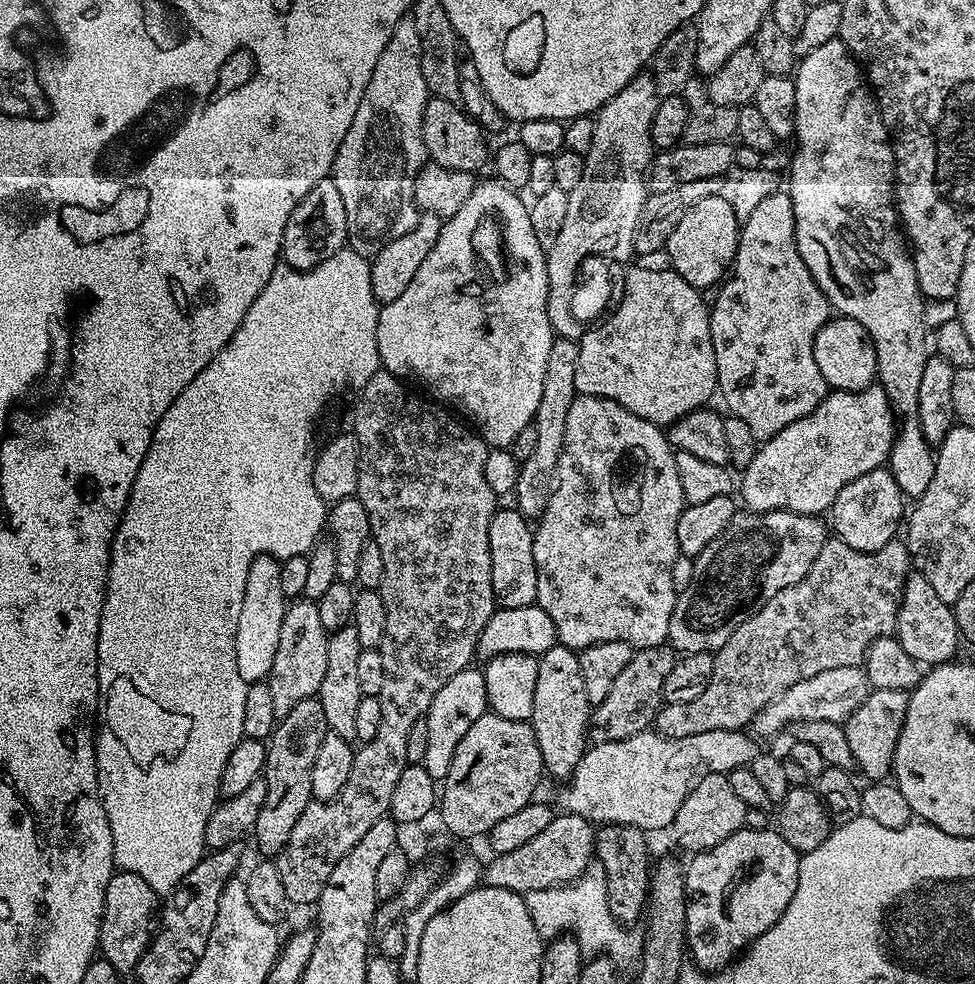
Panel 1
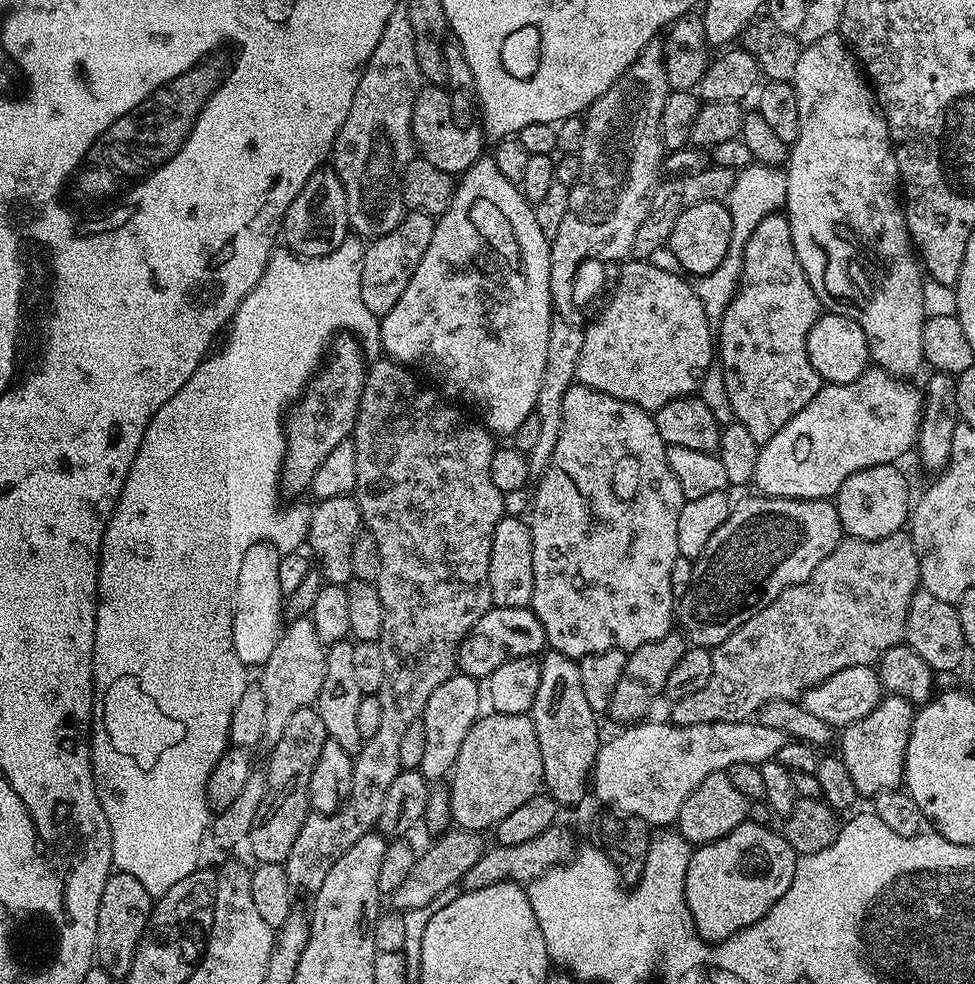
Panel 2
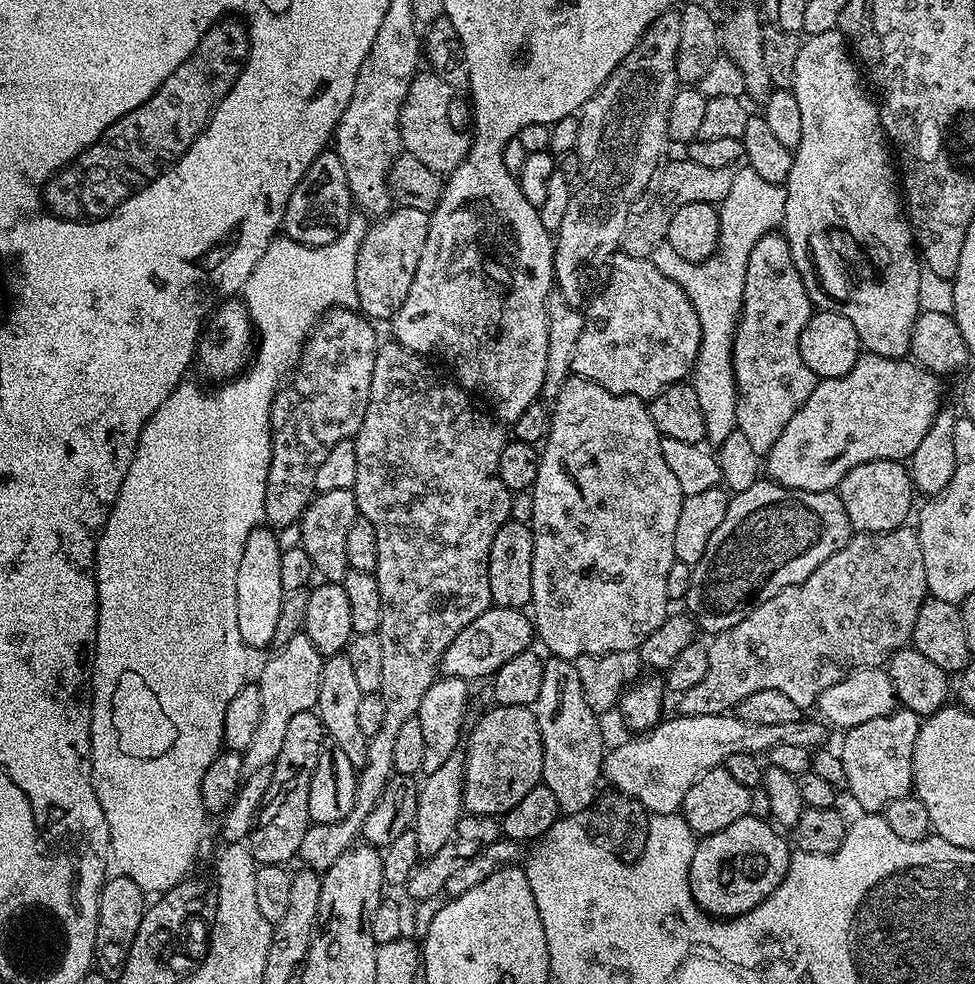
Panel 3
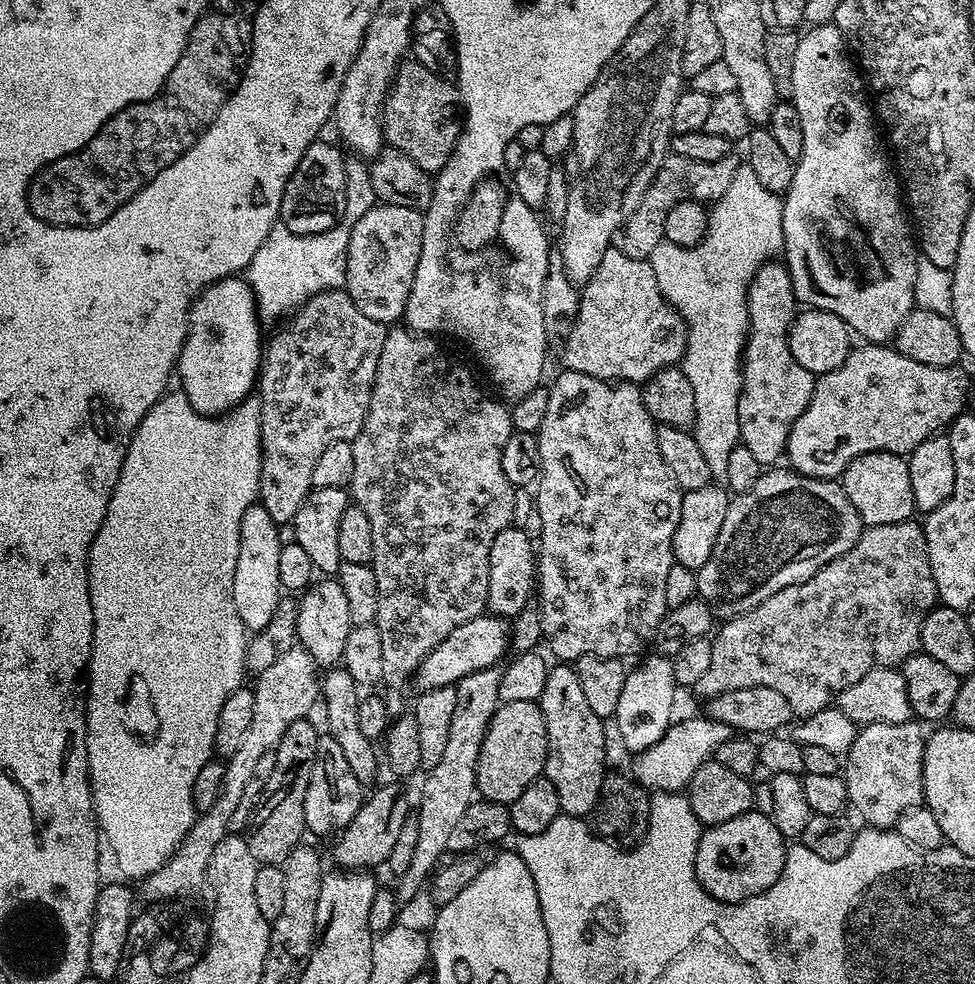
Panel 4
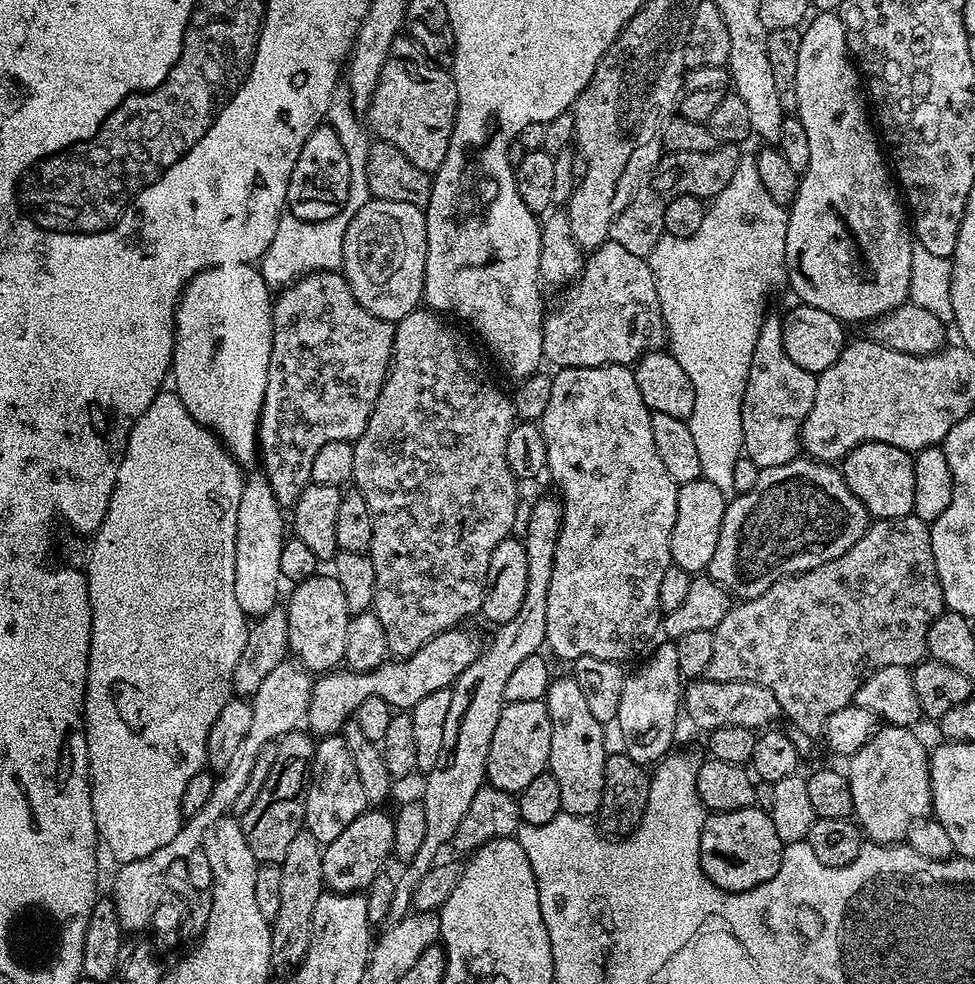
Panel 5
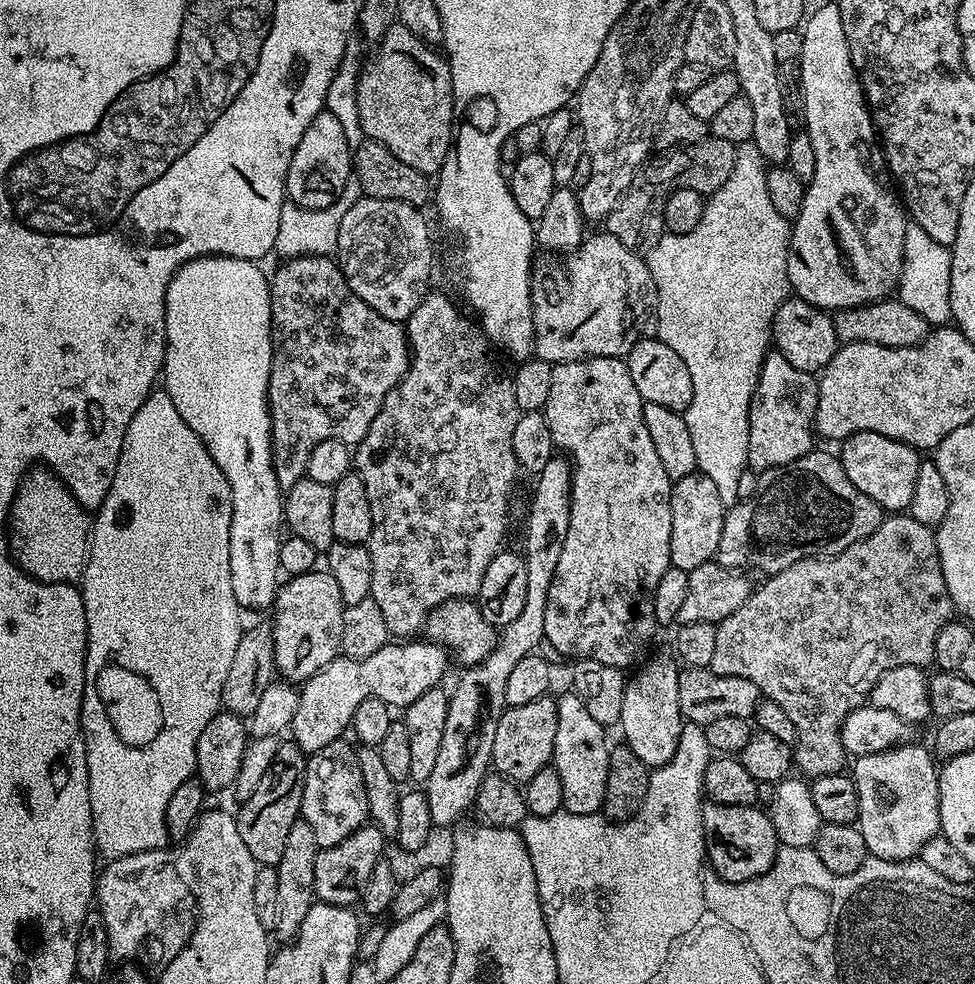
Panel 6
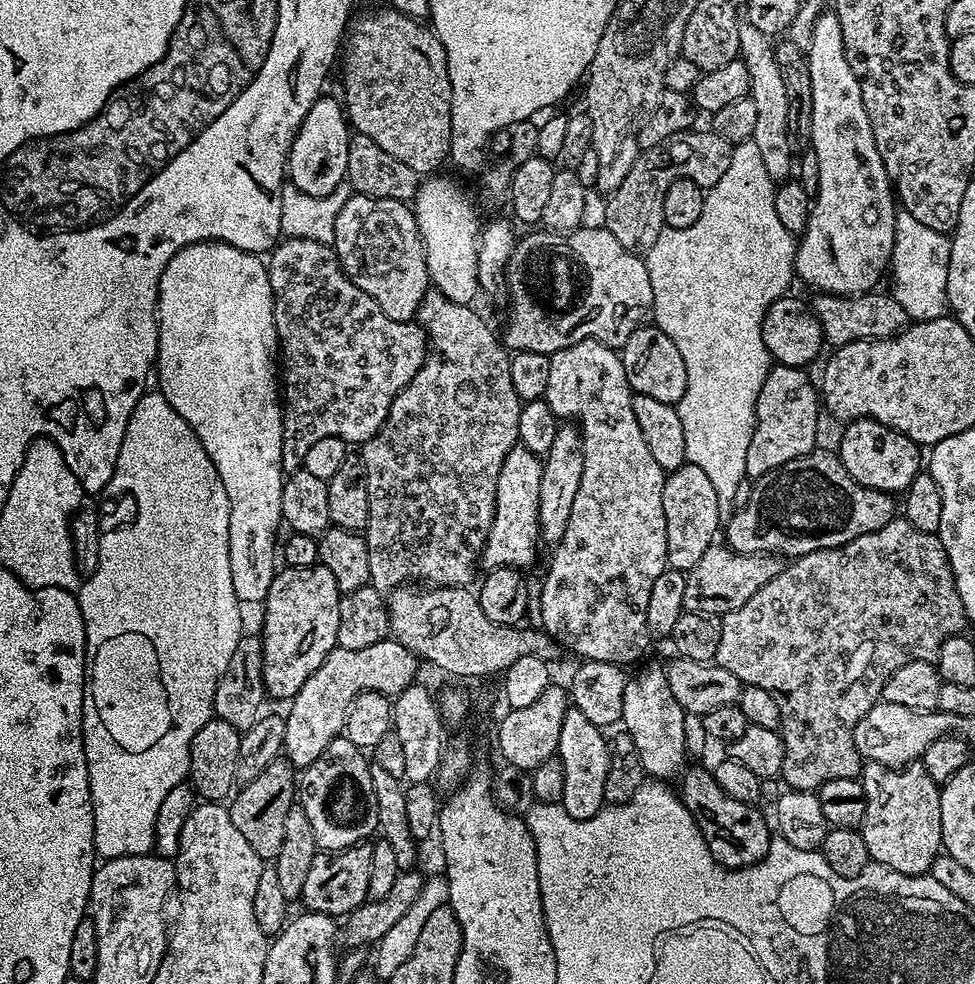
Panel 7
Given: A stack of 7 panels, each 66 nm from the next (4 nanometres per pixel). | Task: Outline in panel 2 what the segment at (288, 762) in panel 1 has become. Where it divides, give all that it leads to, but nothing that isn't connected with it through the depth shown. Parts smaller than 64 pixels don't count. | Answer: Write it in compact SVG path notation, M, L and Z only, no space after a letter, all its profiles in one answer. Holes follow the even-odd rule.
M310 707L295 712L290 717L286 730L282 730L282 738L271 745L272 753L268 756L268 768L266 767L266 794L262 798L262 806L258 806L254 826L246 841L246 848L252 851L253 861L261 864L283 864L290 854L294 838L298 838L298 830L302 830L302 822L306 822L310 811L310 774L314 774L318 754L322 754L322 746L326 741L326 726L315 707Z

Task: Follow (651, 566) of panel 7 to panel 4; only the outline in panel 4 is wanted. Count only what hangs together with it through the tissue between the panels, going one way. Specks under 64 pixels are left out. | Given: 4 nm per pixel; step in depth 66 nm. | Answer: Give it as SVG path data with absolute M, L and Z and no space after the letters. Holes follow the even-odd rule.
M561 371L561 376L557 378L553 384L550 384L548 393L550 394L550 402L546 409L546 418L542 418L542 426L540 431L535 433L538 442L538 454L540 455L540 478L536 492L536 516L540 519L540 540L538 536L538 555L536 558L536 583L538 585L538 607L540 609L540 617L542 618L542 630L544 631L543 639L548 640L548 644L552 647L552 652L556 655L555 659L560 662L574 662L580 656L618 656L621 658L629 658L635 652L643 653L644 647L649 647L650 641L655 637L656 628L662 622L665 612L668 611L666 606L666 574L670 574L670 566L673 564L672 558L672 535L678 526L678 518L682 510L682 498L684 492L678 486L678 482L674 478L674 474L670 474L670 470L666 466L666 462L662 462L662 454L658 450L658 438L656 437L657 423L646 410L644 405L644 393L635 384L627 382L609 382L599 380L590 374L582 374L581 372Z

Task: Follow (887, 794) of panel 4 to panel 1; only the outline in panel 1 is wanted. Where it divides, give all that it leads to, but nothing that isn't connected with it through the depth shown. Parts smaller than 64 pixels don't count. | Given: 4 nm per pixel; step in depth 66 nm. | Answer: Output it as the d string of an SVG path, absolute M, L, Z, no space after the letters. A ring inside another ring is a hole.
M902 690L869 691L866 702L862 702L862 706L858 706L858 710L854 710L854 714L850 714L850 718L843 723L850 751L854 754L859 771L864 771L869 781L883 781L892 771L894 750L906 722L908 698L909 693Z

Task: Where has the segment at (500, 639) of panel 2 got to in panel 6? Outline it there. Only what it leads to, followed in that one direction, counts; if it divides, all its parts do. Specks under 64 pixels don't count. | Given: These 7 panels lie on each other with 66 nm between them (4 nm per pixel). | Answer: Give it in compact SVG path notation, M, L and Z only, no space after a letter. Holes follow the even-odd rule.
M420 638L411 642L386 643L382 650L361 660L337 655L309 680L303 681L299 689L298 710L294 710L290 725L291 739L305 754L322 750L322 746L330 746L330 742L341 739L351 729L354 710L358 710L358 705L366 702L366 698L382 698L382 702L396 710L407 708L414 698L420 698L426 690L441 683L448 660L450 664L447 648Z

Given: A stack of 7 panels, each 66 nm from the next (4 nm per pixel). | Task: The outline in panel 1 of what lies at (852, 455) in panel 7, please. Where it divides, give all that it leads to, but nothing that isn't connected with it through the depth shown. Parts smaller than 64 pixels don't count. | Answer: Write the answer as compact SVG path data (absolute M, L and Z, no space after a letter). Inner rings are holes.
M887 467L878 470L870 470L870 474L862 474L862 478L854 478L854 482L850 482L850 486L842 486L842 490L838 490L838 498L834 498L830 509L830 517L832 516L832 524L830 520L830 528L834 531L835 539L846 542L846 546L854 546L854 550L862 550L863 552L873 552L874 550L882 550L882 546L886 546L891 540L897 539L898 533L901 531L902 521L906 516L906 497L904 492L898 486L898 482L894 482L894 474Z

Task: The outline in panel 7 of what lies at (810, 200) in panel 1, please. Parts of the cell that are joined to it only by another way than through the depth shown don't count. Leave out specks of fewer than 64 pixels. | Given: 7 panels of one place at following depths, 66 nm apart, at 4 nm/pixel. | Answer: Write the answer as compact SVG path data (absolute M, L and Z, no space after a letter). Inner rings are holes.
M824 10L820 17L817 18L816 25L813 27L813 38L811 44L806 49L808 65L810 66L810 94L812 95L812 142L810 151L815 154L818 162L818 187L814 193L812 202L812 213L808 215L808 225L803 234L798 237L796 245L796 263L794 272L797 277L800 276L815 291L820 294L830 296L861 296L864 292L873 291L876 284L889 271L892 263L892 251L894 250L895 240L895 218L898 211L898 200L894 195L892 180L886 174L886 166L882 166L882 154L878 154L878 146L874 142L874 130L870 126L870 118L864 109L862 102L862 86L850 70L850 62L846 62L846 50L842 42L842 26L838 26L838 18L835 11Z

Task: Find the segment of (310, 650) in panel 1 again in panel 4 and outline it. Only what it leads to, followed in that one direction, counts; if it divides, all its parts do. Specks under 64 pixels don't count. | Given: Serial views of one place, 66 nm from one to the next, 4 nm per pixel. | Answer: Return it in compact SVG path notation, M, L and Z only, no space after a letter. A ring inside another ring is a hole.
M299 646L286 650L278 658L278 662L266 666L255 677L254 683L254 718L246 734L242 734L242 742L234 754L227 757L224 765L224 778L222 790L214 800L210 810L199 813L188 837L180 844L176 855L169 858L153 876L143 881L144 892L152 900L172 900L175 896L196 896L200 887L208 880L207 868L211 866L213 857L216 856L218 842L222 842L229 835L228 823L238 807L238 801L254 775L254 769L262 754L273 751L276 743L286 734L293 722L305 719L312 707L317 707L322 696L322 668L316 659Z

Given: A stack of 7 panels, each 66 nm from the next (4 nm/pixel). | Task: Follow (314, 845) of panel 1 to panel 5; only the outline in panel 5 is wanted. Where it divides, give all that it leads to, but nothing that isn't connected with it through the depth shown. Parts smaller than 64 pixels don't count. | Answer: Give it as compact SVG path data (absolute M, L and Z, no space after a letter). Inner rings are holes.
M424 306L414 309L410 314L406 314L406 318L398 321L392 347L392 367L388 369L388 376L378 394L378 402L374 402L374 410L370 414L370 422L366 422L366 430L362 430L360 437L352 444L354 474L351 483L355 491L360 492L362 498L366 498L366 506L370 506L372 519L370 555L374 562L374 602L371 611L376 613L378 622L382 622L382 630L386 630L389 653L396 658L414 654L422 646L426 646L430 638L463 625L467 616L475 617L479 613L490 570L490 554L494 554L494 546L498 546L498 542L513 535L516 511L520 508L520 496L516 493L518 481L510 470L510 462L506 462L506 438L510 438L510 430L518 423L511 395L507 391L504 393L488 377L475 346L455 328L457 325L447 322L452 323L443 315Z

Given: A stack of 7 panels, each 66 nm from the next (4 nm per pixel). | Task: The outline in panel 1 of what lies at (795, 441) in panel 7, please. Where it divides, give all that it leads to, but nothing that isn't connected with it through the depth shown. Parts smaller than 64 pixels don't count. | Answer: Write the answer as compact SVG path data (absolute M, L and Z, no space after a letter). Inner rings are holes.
M777 190L774 194L770 194L770 198L766 198L754 210L754 214L750 214L750 218L742 221L736 259L732 262L730 275L719 285L718 291L715 293L715 295L717 294L716 301L711 301L708 314L710 338L714 346L716 387L719 399L724 399L725 406L729 408L727 411L731 415L737 416L743 422L746 422L747 428L751 429L751 433L758 442L774 438L774 434L786 430L786 426L790 426L790 422L798 422L798 418L806 418L806 414L810 414L810 410L814 410L820 405L828 397L830 391L826 378L822 378L822 373L818 371L818 362L814 362L814 338L816 337L816 332L822 330L822 326L830 319L830 305L826 294L822 294L818 282L814 282L810 270L806 270L806 262L802 262L802 254L798 254L796 227L794 226L795 209L791 198L788 197L787 191Z

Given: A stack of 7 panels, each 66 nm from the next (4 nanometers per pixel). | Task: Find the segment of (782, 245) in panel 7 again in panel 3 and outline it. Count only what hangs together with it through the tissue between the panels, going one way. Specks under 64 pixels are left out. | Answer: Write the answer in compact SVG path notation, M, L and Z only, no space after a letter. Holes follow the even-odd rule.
M747 166L737 167L730 194L718 205L720 213L720 237L718 246L710 258L700 264L678 258L674 246L659 244L650 257L652 264L662 270L670 282L682 286L686 298L698 314L698 326L702 330L696 365L690 373L690 383L702 406L702 419L706 422L706 440L709 445L724 443L736 426L736 379L732 365L732 339L736 336L736 324L740 320L740 307L744 304L746 286L746 262L758 238L767 232L775 232L783 225L786 210L787 187L766 182Z

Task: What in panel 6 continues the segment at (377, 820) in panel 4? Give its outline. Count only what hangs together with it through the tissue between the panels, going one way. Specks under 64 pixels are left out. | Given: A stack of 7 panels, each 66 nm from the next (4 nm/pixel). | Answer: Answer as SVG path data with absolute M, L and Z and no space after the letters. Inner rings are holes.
M369 822L354 830L350 838L329 848L321 848L318 858L314 858L314 890L316 900L321 904L333 904L339 908L356 906L363 901L366 882L374 874L374 866L385 855L386 837L382 830Z

